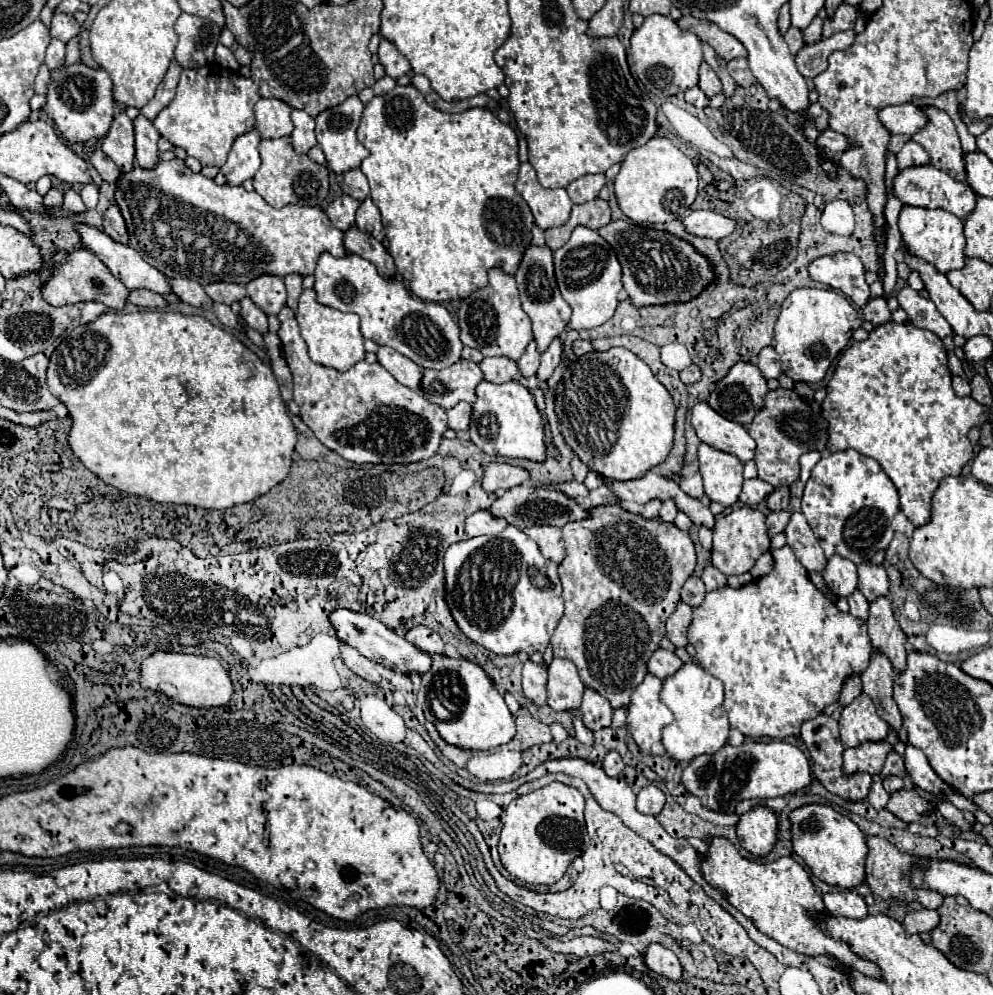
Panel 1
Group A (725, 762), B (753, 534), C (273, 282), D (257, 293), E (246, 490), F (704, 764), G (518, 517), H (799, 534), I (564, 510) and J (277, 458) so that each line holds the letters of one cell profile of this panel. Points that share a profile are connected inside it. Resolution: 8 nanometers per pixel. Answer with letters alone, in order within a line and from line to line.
A F
B
C D
E J
G I
H

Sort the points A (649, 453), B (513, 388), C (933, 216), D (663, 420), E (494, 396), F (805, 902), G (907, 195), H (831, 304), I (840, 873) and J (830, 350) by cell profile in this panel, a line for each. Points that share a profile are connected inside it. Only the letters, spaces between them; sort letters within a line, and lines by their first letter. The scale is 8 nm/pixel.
A D
B E
C
F
G
H J
I

